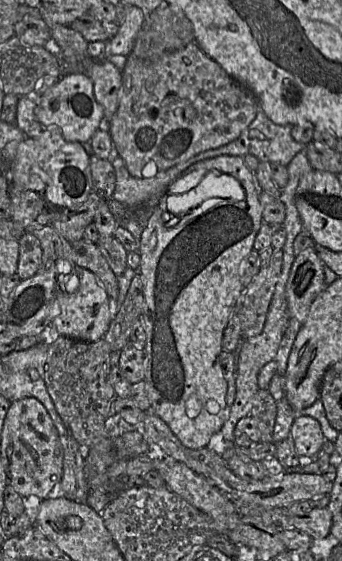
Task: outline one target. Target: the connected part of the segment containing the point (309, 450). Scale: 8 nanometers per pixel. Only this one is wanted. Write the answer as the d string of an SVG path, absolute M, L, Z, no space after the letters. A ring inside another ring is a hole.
M298 415L291 427L290 438L303 458L313 458L322 450L325 436L320 423L311 416Z

